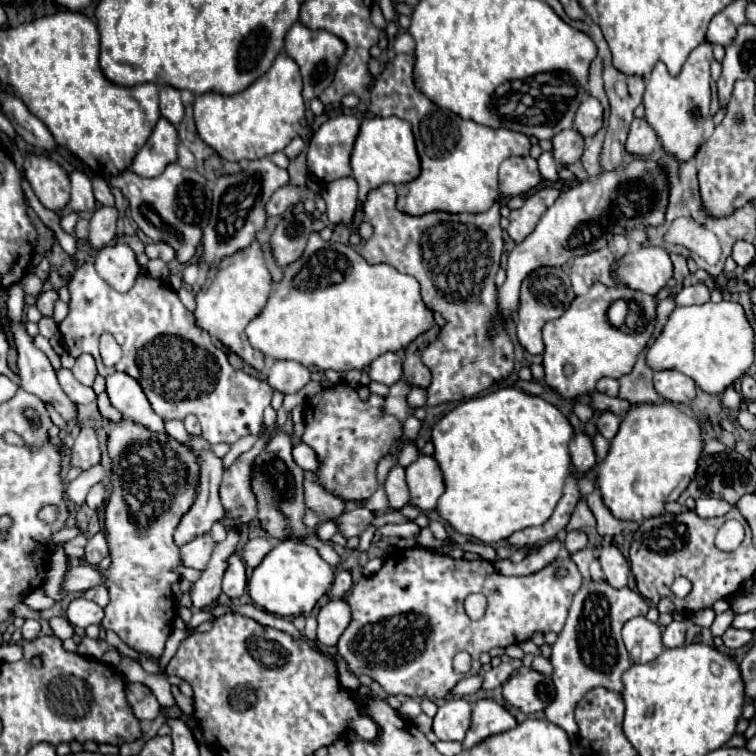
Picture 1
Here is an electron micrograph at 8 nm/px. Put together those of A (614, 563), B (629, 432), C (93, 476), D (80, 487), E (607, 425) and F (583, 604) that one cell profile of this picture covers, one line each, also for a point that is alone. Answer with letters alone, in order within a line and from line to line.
A
B
C D
E
F

